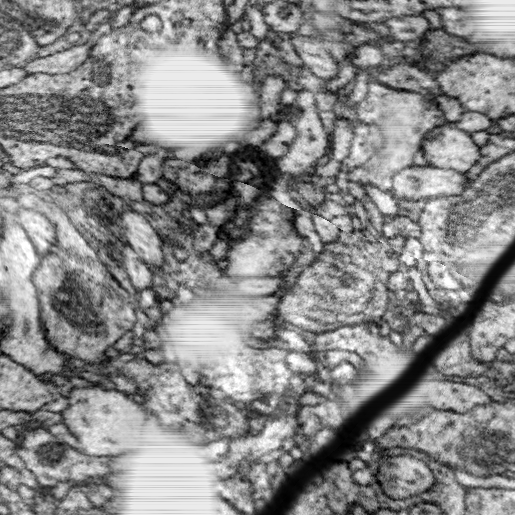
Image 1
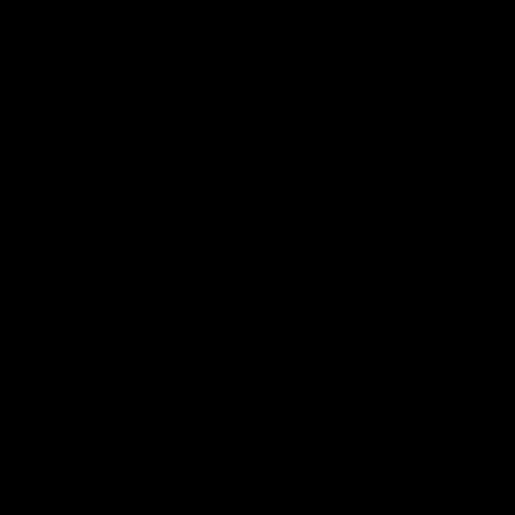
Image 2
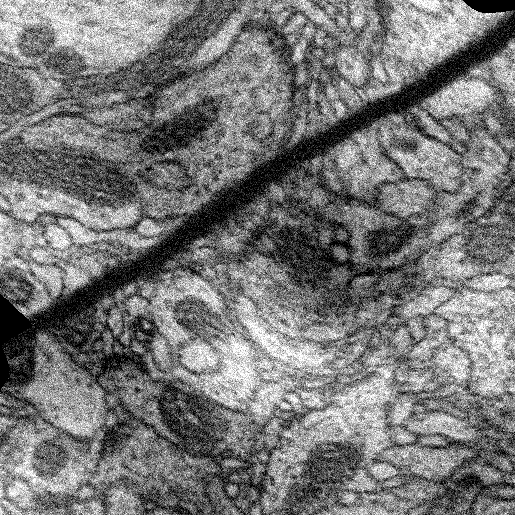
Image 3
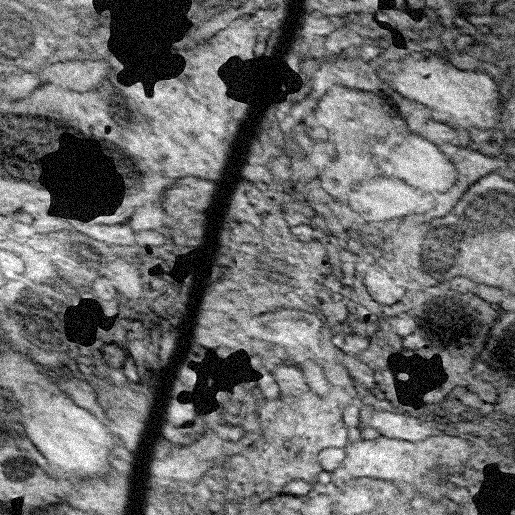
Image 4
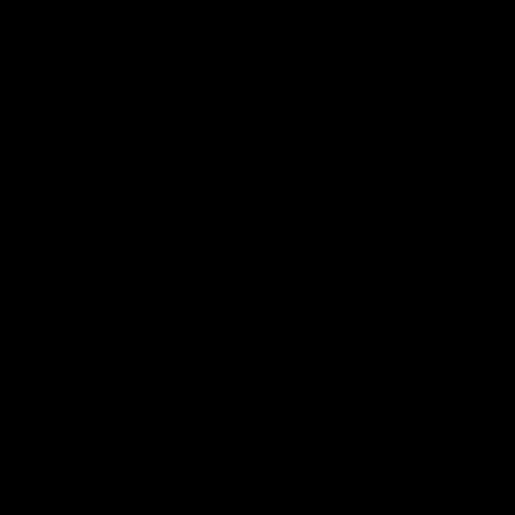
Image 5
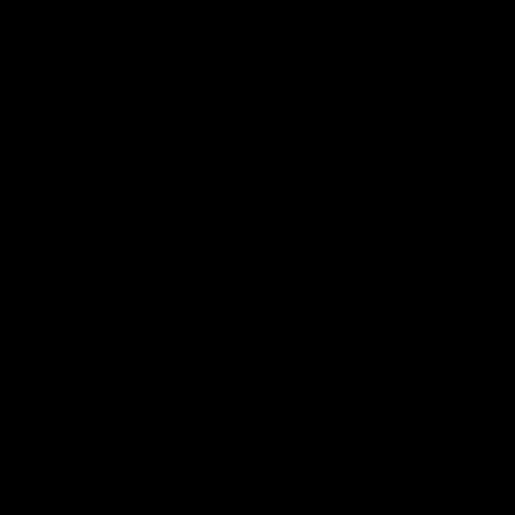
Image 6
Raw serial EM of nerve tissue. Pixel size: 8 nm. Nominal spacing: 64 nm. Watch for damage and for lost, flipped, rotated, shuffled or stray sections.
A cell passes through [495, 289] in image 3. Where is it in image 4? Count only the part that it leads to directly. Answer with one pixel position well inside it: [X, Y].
[462, 284]

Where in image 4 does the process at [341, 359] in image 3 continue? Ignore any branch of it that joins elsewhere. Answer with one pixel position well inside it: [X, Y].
[335, 313]

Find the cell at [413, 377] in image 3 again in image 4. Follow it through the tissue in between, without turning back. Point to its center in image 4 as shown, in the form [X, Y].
[363, 376]

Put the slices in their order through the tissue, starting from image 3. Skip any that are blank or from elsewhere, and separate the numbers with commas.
3, 4, 1

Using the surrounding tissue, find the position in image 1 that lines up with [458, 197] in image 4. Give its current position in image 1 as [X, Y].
[476, 176]

